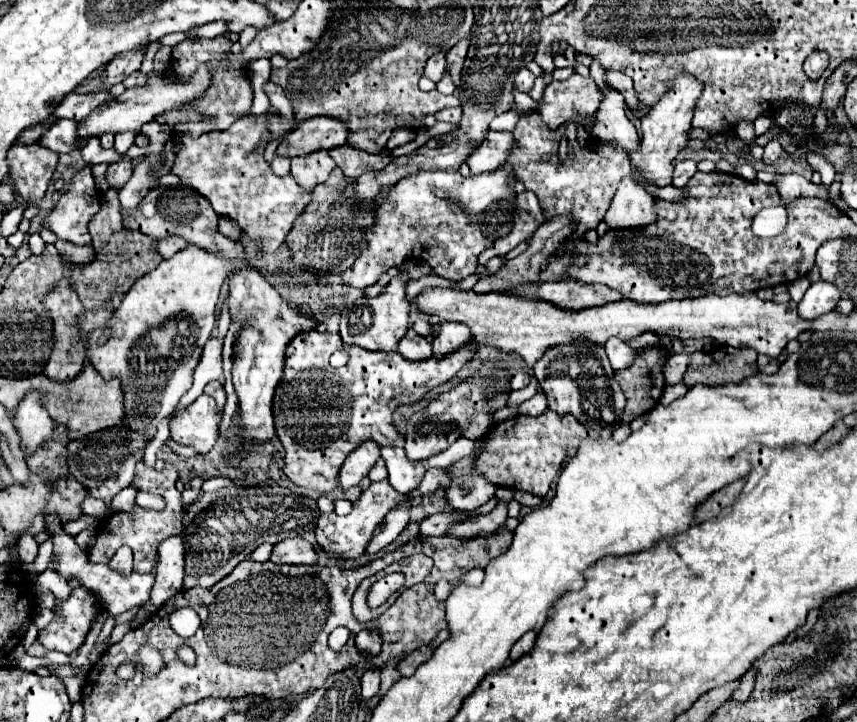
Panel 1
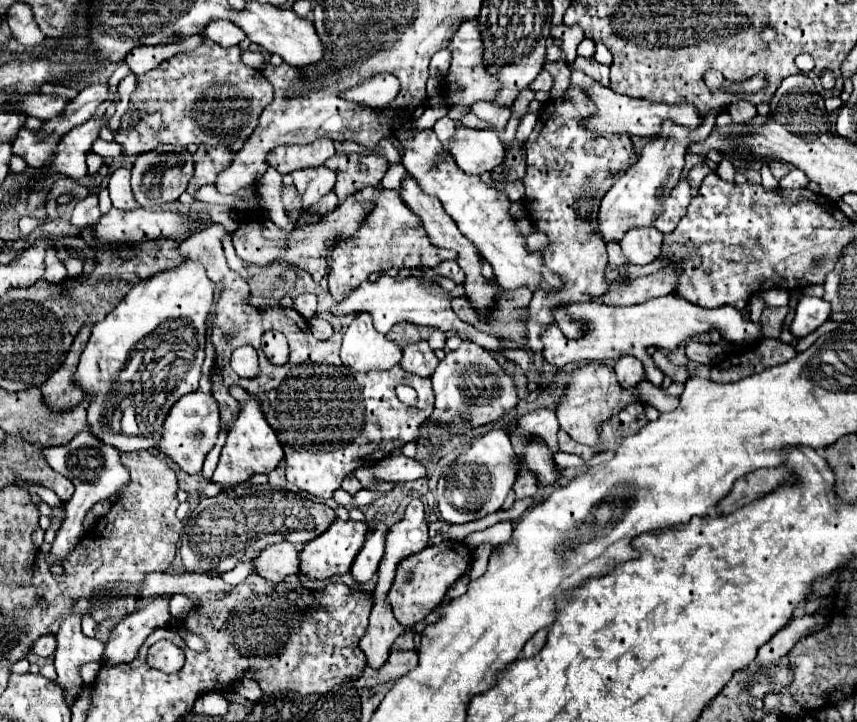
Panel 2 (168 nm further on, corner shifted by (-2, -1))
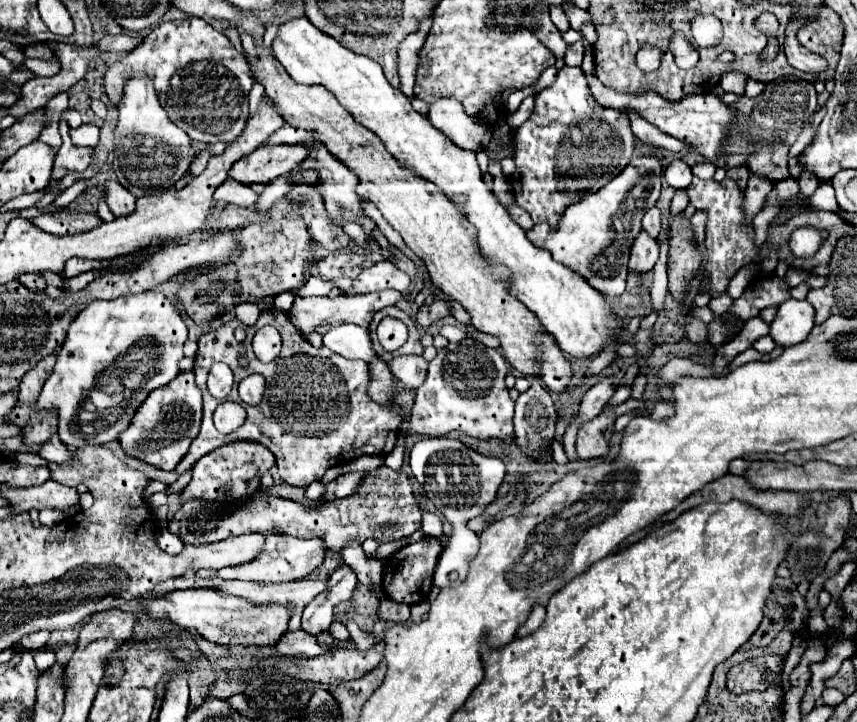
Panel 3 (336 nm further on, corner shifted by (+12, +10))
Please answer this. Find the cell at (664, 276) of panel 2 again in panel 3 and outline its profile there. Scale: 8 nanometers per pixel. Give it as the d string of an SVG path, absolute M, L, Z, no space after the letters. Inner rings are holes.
M696 212L692 218L690 218L690 224L692 224L692 234L694 234L694 244L702 244L704 242L704 224L706 224L706 214L704 212Z

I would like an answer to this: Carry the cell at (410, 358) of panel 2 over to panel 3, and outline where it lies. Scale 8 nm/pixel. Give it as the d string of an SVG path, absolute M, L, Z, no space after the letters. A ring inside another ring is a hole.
M396 356L392 362L388 362L392 374L396 374L396 378L410 390L416 390L422 380L426 378L426 370L428 370L428 362L422 356Z

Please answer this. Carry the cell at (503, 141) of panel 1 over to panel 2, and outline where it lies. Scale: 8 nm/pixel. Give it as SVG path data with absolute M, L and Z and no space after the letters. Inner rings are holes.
M466 125L456 127L448 147L458 167L470 175L492 171L504 159L504 147L494 131L468 129Z

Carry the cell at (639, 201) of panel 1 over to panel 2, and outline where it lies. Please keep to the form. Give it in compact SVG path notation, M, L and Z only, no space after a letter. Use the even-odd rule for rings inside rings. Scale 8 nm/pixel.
M642 227L626 233L620 247L624 255L630 259L630 263L648 265L662 255L662 243L664 243L664 235L658 233L658 229Z

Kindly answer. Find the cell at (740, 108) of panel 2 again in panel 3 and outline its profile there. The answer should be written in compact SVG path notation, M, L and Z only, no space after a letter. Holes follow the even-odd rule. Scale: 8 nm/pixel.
M728 72L724 74L724 78L720 80L720 86L724 88L724 92L732 92L736 96L744 96L744 84L746 84L746 76L740 72Z

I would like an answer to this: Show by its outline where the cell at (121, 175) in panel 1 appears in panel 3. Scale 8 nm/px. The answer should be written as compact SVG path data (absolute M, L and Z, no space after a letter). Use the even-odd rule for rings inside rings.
M106 180L104 194L106 194L104 196L106 198L106 204L108 204L108 208L112 210L114 216L124 216L124 214L130 214L132 212L136 198L124 186L120 186L120 182Z

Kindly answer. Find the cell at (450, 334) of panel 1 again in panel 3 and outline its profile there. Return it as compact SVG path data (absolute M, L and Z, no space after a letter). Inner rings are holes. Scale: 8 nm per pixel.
M468 338L460 344L450 342L446 348L438 350L436 358L428 364L428 376L416 390L416 402L410 414L412 426L405 435L432 438L458 430L474 438L512 438L514 400L504 384L508 370L508 362L500 352L494 348L488 350L478 340Z

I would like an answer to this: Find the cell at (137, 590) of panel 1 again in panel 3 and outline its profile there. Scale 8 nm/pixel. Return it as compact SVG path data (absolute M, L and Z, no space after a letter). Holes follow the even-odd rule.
M294 580L284 584L262 584L262 582L220 582L220 586L212 586L212 590L220 590L224 594L248 598L250 602L280 602L288 606L292 612L290 628L300 628L300 614L304 606L314 600L320 592L326 590L326 582L314 580Z

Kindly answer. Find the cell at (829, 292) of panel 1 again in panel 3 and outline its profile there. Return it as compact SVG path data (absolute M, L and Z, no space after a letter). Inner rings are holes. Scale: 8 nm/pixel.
M788 298L778 306L776 318L770 324L770 336L780 346L794 346L810 334L814 326L814 310L808 300Z

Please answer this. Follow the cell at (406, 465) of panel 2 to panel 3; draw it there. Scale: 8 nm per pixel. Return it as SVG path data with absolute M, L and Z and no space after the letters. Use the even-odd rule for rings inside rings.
M342 474L336 480L328 484L328 490L324 494L324 500L334 500L334 498L346 498L356 492L356 486L364 480L364 474Z

